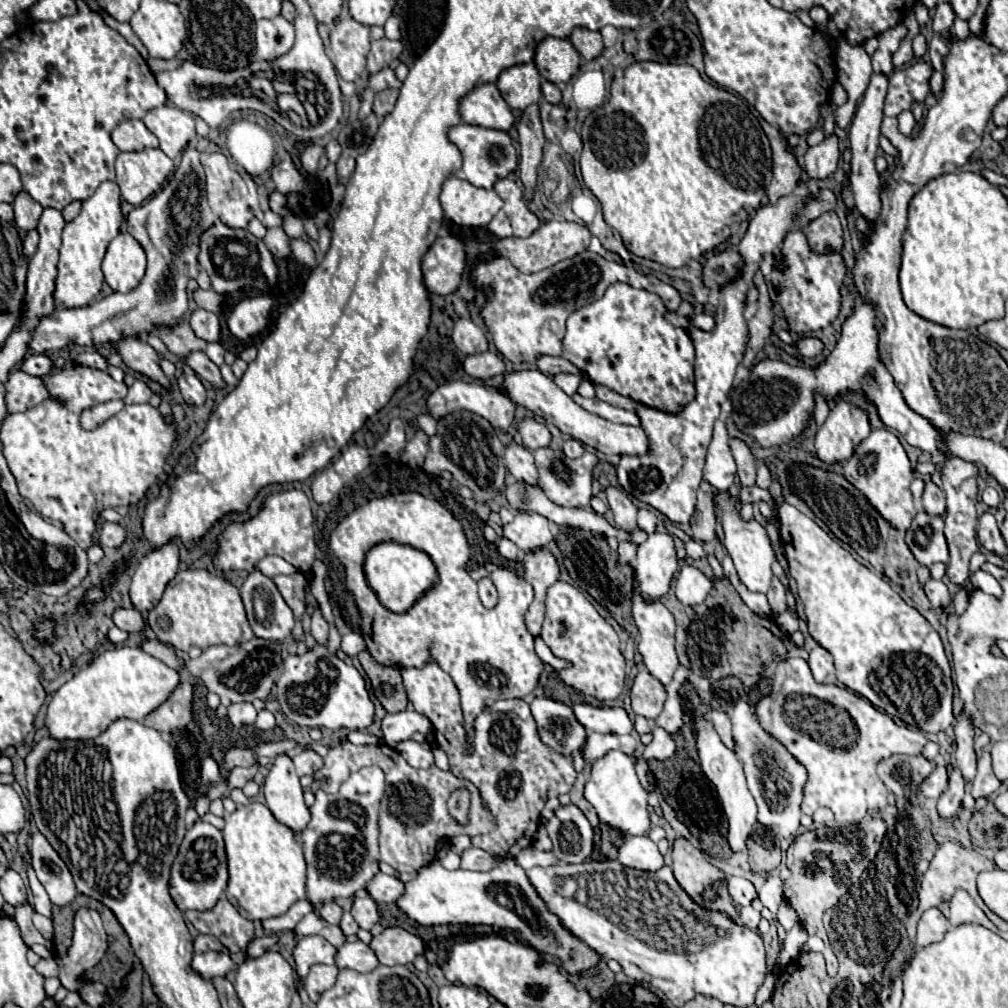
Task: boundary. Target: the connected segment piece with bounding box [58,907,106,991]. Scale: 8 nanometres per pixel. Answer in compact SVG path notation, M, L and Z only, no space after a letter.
M82 907L74 919L74 939L66 953L60 957L60 981L68 991L78 991L80 977L92 969L106 953L106 931L102 919L94 909Z

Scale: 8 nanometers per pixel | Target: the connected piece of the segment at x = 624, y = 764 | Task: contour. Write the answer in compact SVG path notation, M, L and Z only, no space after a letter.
M608 751L604 757L592 763L592 773L586 783L586 799L598 811L602 823L608 823L628 835L644 835L650 829L648 817L648 793L640 785L632 759L622 751Z

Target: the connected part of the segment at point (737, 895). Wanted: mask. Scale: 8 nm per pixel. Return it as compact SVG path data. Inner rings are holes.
M728 877L728 891L736 905L750 905L756 899L754 885L744 877Z

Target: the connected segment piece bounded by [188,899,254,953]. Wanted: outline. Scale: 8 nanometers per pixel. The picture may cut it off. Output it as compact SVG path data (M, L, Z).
M220 899L212 911L190 911L190 923L200 933L212 933L230 951L244 951L254 937L254 923L244 919L228 899Z

